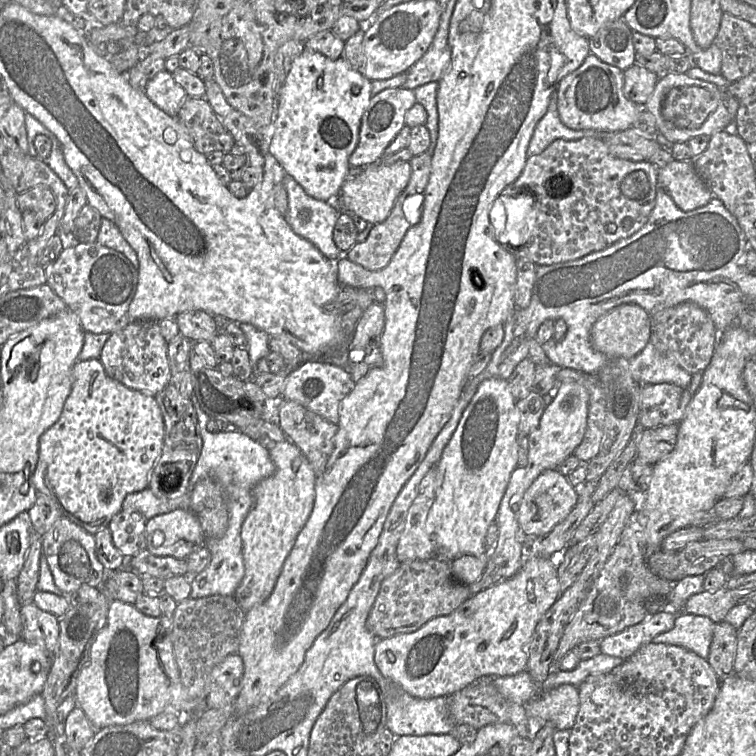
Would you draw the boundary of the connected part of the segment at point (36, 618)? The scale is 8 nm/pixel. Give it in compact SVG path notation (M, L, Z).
M34 602L22 606L22 639L45 647L53 656L57 652L60 627L59 618L42 610Z

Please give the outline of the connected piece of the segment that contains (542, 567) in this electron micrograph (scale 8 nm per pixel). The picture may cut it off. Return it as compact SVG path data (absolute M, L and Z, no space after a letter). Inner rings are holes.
M531 546L531 550L527 549L527 557L521 569L512 578L472 595L449 615L433 618L415 632L377 640L375 664L385 678L421 699L446 697L481 679L518 674L527 670L528 645L538 623L559 596L556 560L534 554L534 546Z

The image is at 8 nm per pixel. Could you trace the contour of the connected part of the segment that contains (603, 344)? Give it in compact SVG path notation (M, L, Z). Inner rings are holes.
M621 304L601 316L591 329L592 346L609 358L632 358L651 338L651 315L637 304Z

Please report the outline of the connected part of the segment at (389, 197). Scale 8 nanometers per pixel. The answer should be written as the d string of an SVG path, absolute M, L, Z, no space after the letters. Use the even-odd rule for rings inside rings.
M378 161L362 169L352 169L341 186L340 210L357 215L370 224L379 224L388 217L396 199L408 185L410 176L410 162L385 164Z

